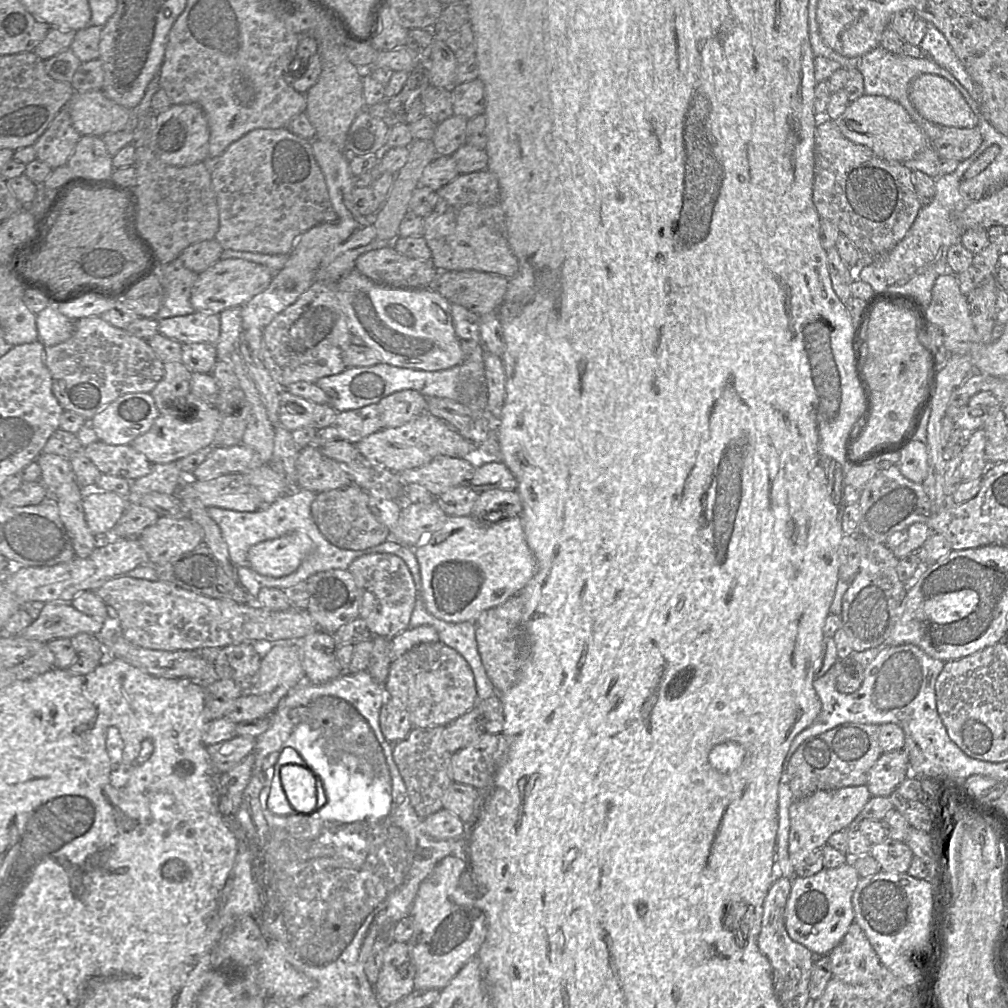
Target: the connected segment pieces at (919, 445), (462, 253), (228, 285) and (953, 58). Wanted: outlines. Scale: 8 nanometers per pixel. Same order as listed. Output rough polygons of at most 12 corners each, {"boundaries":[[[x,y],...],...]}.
{"boundaries":[[[910,438],[898,468],[912,482],[927,477],[927,446]],[[497,176],[437,190],[423,237],[438,271],[512,278]],[[219,259],[198,274],[195,312],[245,305],[274,274],[244,259]],[[932,24],[919,47],[978,103],[979,89],[945,36]]]}

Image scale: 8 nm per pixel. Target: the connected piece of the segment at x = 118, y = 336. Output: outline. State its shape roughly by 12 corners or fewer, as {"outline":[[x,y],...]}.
{"outline":[[100,316],[46,348],[52,392],[88,422],[164,364]]}

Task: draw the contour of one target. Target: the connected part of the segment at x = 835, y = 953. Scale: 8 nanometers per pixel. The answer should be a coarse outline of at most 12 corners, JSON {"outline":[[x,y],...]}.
{"outline":[[854,921],[829,953],[833,977],[863,984],[881,962]]}

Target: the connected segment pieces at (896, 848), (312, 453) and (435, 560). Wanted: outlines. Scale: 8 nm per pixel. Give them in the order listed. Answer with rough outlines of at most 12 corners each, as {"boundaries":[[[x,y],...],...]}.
{"boundaries":[[[887,837],[870,854],[882,871],[906,873],[909,846]],[[318,446],[299,450],[297,486],[317,494],[353,483]],[[448,516],[415,547],[427,611],[453,623],[537,570],[521,517]]]}

